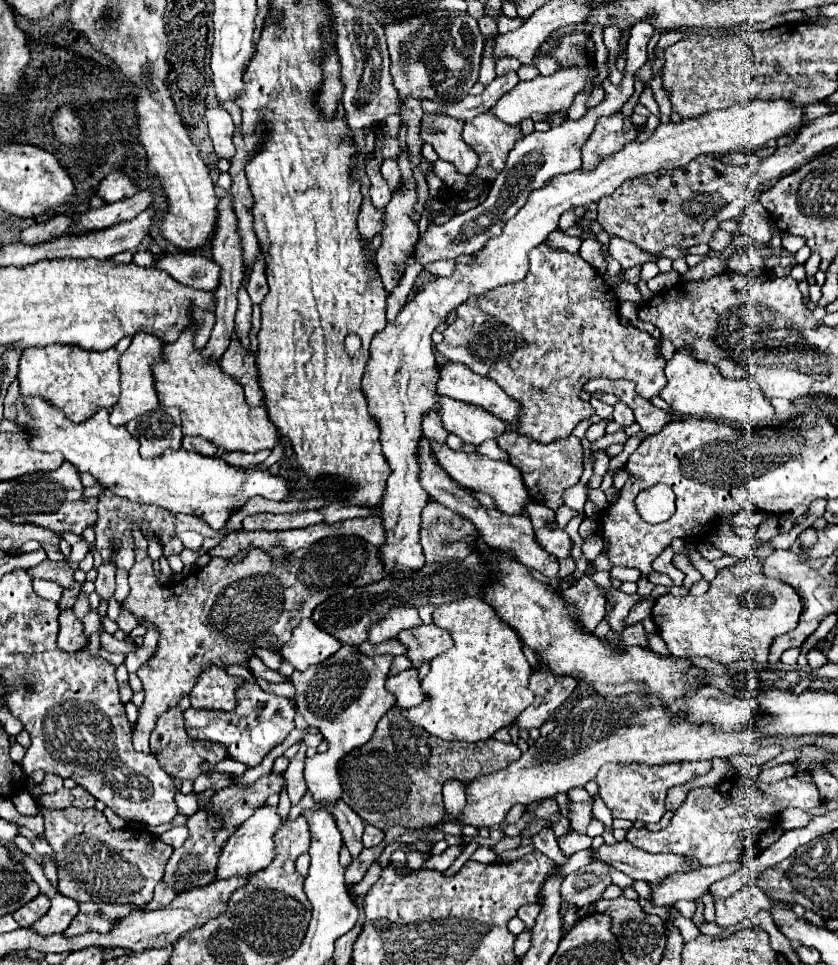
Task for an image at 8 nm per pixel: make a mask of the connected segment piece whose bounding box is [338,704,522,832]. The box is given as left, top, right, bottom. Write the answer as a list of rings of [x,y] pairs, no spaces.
[[[394,704],[384,718],[378,722],[372,738],[362,744],[362,748],[354,748],[350,756],[342,758],[342,764],[338,766],[338,774],[342,776],[342,800],[366,822],[376,826],[378,830],[388,830],[396,824],[404,828],[426,828],[436,826],[442,822],[442,784],[446,780],[458,778],[464,784],[470,784],[474,778],[490,772],[498,772],[506,768],[510,762],[518,760],[522,756],[520,748],[516,744],[504,744],[500,740],[486,740],[486,742],[444,742],[438,736],[430,736],[424,728],[414,728],[404,716],[398,704]]]

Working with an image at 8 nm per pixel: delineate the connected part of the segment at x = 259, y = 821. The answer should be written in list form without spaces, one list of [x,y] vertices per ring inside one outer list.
[[[258,808],[246,822],[240,824],[240,828],[226,840],[220,858],[218,858],[218,880],[232,878],[232,876],[246,876],[252,872],[258,872],[270,864],[274,858],[274,842],[272,836],[280,828],[280,816],[276,808]]]

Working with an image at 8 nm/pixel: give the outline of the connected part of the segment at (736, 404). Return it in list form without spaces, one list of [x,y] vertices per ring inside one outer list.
[[[682,346],[676,350],[672,360],[666,364],[666,378],[668,384],[662,388],[660,398],[670,404],[670,408],[688,418],[710,418],[710,420],[722,420],[733,428],[758,428],[758,426],[770,426],[776,424],[774,408],[766,402],[756,382],[748,380],[730,380],[718,372],[712,364],[700,362],[694,358],[690,346]]]

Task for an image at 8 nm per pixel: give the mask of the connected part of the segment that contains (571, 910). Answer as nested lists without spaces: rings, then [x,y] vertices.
[[[568,906],[568,908],[562,912],[562,928],[564,928],[564,932],[568,932],[568,930],[574,926],[576,920],[578,920],[578,908]]]

